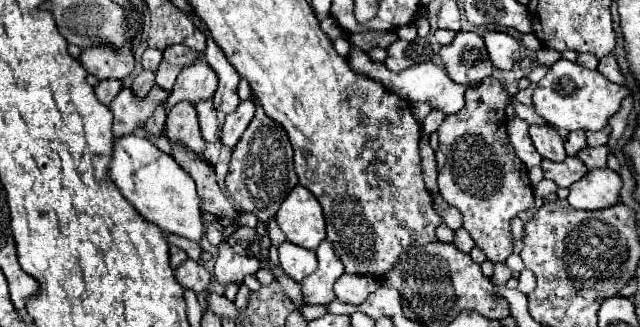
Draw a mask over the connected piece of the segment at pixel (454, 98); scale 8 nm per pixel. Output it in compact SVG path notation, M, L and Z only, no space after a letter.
M351 49L349 53L349 65L355 73L359 75L365 75L365 77L371 77L375 81L379 81L383 87L387 87L389 91L393 91L395 95L399 95L401 99L405 101L423 101L423 103L429 103L433 109L441 109L445 115L453 115L457 113L465 101L463 101L463 93L469 87L477 87L481 85L481 81L471 83L471 85L457 85L453 79L449 79L447 71L441 67L441 65L435 65L435 63L421 63L421 65L415 65L415 67L409 67L407 71L399 73L399 75L393 75L393 71L389 71L383 63L375 63L369 59L369 55L361 49Z

